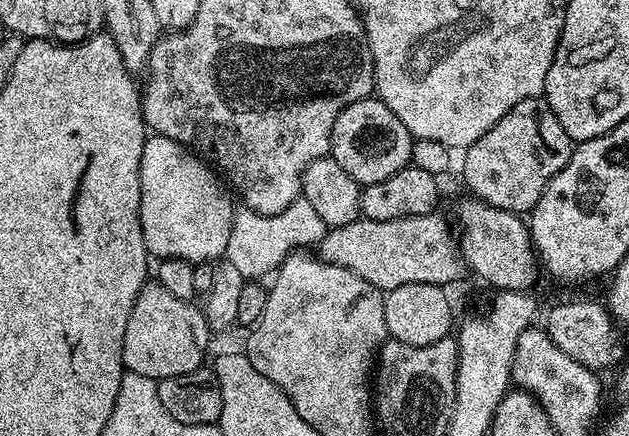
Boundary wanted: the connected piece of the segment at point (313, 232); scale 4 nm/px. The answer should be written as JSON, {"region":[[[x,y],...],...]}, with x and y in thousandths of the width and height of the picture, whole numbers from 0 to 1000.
{"region":[[[480,447],[442,491],[410,491],[382,475],[370,486],[364,560],[356,589],[362,603],[375,610],[390,640],[417,640],[420,631],[444,619],[453,589],[464,576],[506,562],[520,528],[512,498]]]}

